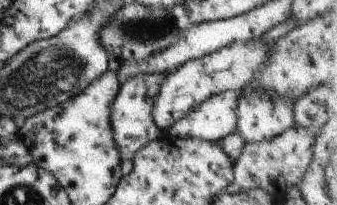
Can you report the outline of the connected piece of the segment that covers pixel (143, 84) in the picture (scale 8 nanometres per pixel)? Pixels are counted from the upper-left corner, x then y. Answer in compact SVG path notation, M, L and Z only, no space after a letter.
M164 73L134 75L128 77L119 86L109 113L115 147L122 159L130 160L136 150L160 136L161 130L154 124L151 108L155 94L165 76Z

